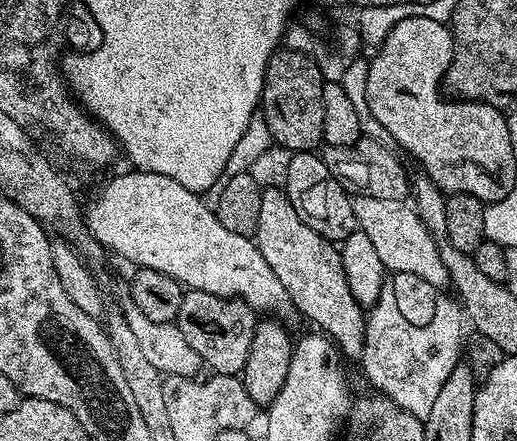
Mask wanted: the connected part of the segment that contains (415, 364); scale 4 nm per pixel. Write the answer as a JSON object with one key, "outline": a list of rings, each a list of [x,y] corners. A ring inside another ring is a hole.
{"outline":[[[385,286],[377,298],[377,302],[365,316],[367,325],[363,333],[365,342],[363,343],[363,372],[367,375],[367,380],[372,384],[376,393],[389,397],[397,406],[404,408],[409,414],[426,418],[429,410],[433,410],[433,402],[437,399],[437,393],[441,391],[441,386],[445,386],[445,378],[453,374],[453,366],[461,362],[461,353],[465,348],[465,313],[454,295],[443,294],[439,296],[437,310],[433,314],[435,324],[429,322],[431,328],[427,327],[427,332],[419,332],[421,326],[413,326],[413,322],[405,322],[401,310],[397,310],[397,302],[393,295],[393,290]]]}

